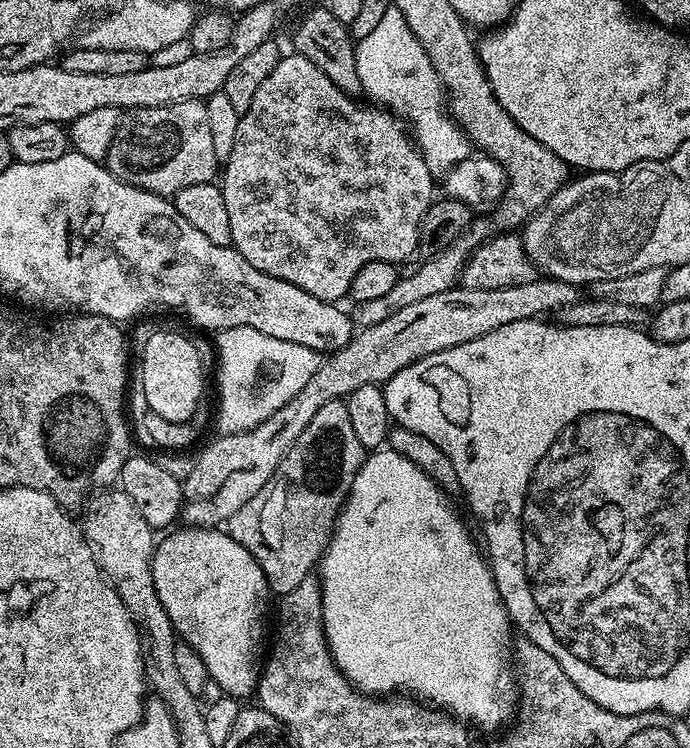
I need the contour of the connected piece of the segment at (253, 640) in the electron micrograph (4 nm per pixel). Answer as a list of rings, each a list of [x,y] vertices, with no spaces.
[[[177,527],[175,530],[169,531],[167,535],[165,535],[169,536],[166,537],[161,544],[159,541],[152,549],[152,577],[154,578],[154,590],[158,594],[158,602],[162,602],[166,614],[174,626],[177,637],[179,637],[183,643],[190,645],[198,654],[198,658],[202,658],[202,662],[206,662],[208,678],[213,680],[215,684],[223,690],[225,697],[251,697],[253,693],[255,693],[256,685],[260,682],[262,657],[266,652],[266,643],[264,644],[264,623],[268,620],[268,596],[270,597],[270,589],[266,578],[262,574],[262,566],[258,566],[258,562],[252,557],[250,550],[246,550],[246,546],[234,542],[234,538],[228,535],[227,531],[221,530],[219,527],[183,527],[184,528]]]

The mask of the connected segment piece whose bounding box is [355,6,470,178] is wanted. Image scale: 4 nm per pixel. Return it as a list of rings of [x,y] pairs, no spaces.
[[[391,6],[386,14],[382,16],[373,32],[356,44],[355,61],[361,89],[365,93],[369,92],[376,99],[373,101],[377,105],[391,110],[397,117],[402,118],[402,116],[405,116],[412,123],[410,132],[414,137],[415,147],[419,148],[420,153],[424,155],[426,166],[431,170],[433,177],[443,177],[456,164],[470,156],[470,150],[468,150],[468,148],[470,149],[470,141],[468,137],[465,136],[455,119],[446,111],[445,105],[444,108],[440,105],[440,96],[442,100],[440,76],[434,70],[433,63],[430,62],[425,48],[418,42],[416,35],[410,30],[398,9]]]

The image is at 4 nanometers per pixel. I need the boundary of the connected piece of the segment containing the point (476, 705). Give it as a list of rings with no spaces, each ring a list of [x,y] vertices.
[[[376,450],[365,459],[363,466],[358,470],[358,474],[352,483],[352,490],[348,494],[347,500],[344,502],[340,515],[336,517],[336,527],[333,528],[331,536],[328,537],[328,547],[324,549],[322,559],[318,564],[318,579],[320,582],[320,597],[322,598],[322,618],[324,619],[324,633],[328,639],[328,648],[332,651],[336,665],[340,668],[340,675],[348,679],[348,683],[353,688],[365,694],[408,694],[404,692],[413,692],[416,696],[422,696],[429,705],[435,706],[440,710],[447,710],[455,719],[461,722],[467,722],[469,725],[477,724],[480,728],[496,728],[504,720],[504,688],[500,683],[504,680],[504,667],[507,666],[508,660],[510,664],[510,640],[508,644],[508,628],[510,629],[510,619],[508,611],[504,608],[504,603],[500,597],[500,591],[496,585],[496,579],[492,577],[492,569],[486,559],[485,553],[482,551],[481,545],[472,541],[472,536],[468,533],[468,528],[464,525],[464,520],[448,505],[449,497],[443,488],[430,479],[422,470],[418,470],[418,466],[414,466],[414,462],[410,462],[410,458],[406,458],[401,452],[391,450]]]

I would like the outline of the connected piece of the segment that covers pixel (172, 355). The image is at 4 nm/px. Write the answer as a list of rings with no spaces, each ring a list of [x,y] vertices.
[[[156,332],[144,344],[144,357],[140,360],[140,384],[142,395],[154,410],[170,422],[188,420],[194,414],[198,402],[205,399],[204,364],[200,352],[192,340],[180,332]]]

